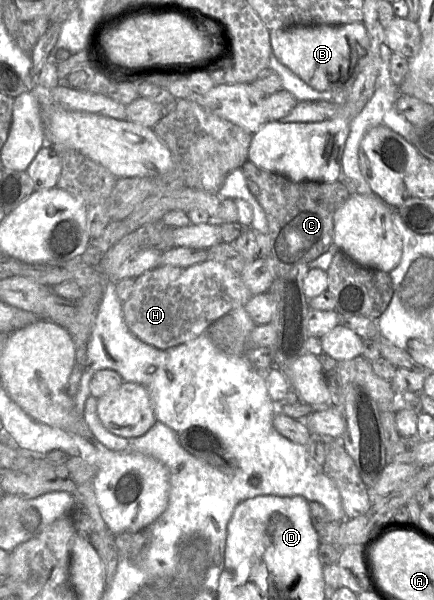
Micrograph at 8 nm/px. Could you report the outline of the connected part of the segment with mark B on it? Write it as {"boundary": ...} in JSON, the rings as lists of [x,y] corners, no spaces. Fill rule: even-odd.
{"boundary":[[[362,22],[293,26],[270,31],[275,57],[318,91],[350,90],[368,63],[371,39]]]}

